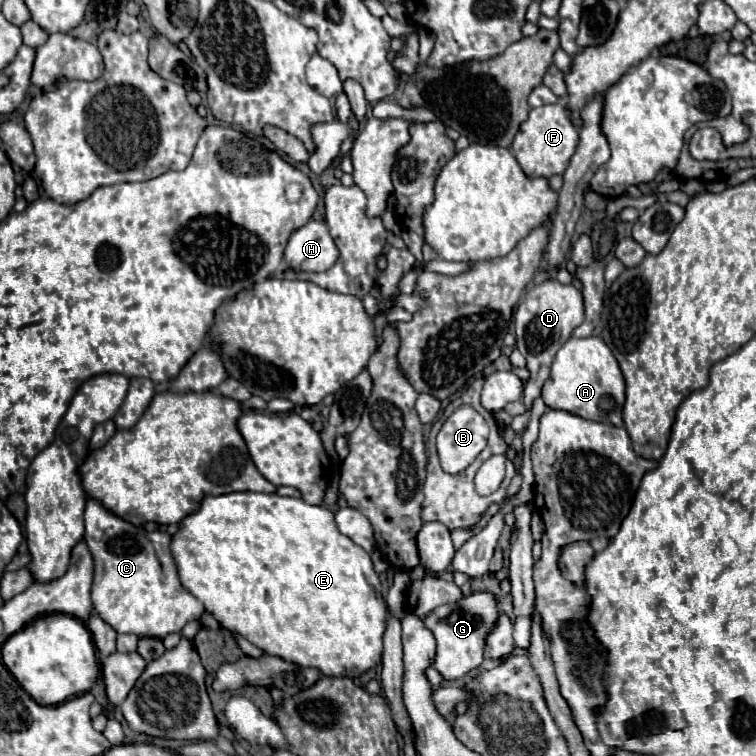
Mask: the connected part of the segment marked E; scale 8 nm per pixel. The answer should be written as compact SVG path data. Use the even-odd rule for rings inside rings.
M232 492L222 496L206 496L202 500L202 508L180 522L180 530L172 536L172 554L178 566L178 576L182 586L192 592L198 600L202 600L206 612L210 612L226 630L234 630L248 638L254 646L264 650L266 654L284 658L304 668L316 668L324 676L348 676L356 678L366 670L380 664L382 658L382 634L386 630L386 616L388 608L380 594L380 578L374 572L370 554L356 546L348 536L340 534L334 522L334 514L328 508L306 504L302 498L284 498L278 494L258 494L258 492Z

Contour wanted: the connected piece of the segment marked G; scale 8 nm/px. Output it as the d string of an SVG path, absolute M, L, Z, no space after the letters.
M474 592L454 604L446 604L436 608L430 616L424 618L424 624L428 630L436 636L436 660L434 668L448 680L458 680L470 670L478 668L484 660L484 638L488 636L488 630L496 626L496 618L500 618L498 600L492 592Z

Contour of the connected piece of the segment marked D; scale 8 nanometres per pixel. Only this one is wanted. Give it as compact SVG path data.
M544 280L536 286L532 286L514 316L516 322L516 348L522 352L522 356L526 358L528 370L530 370L530 380L524 386L524 404L526 404L526 414L522 416L514 416L510 428L516 434L522 434L528 426L530 420L530 408L536 396L540 396L540 390L544 386L544 382L550 376L550 366L552 366L552 358L556 356L556 350L572 336L572 330L576 326L580 326L584 322L584 300L582 300L582 292L576 290L572 284L564 286L558 280Z

